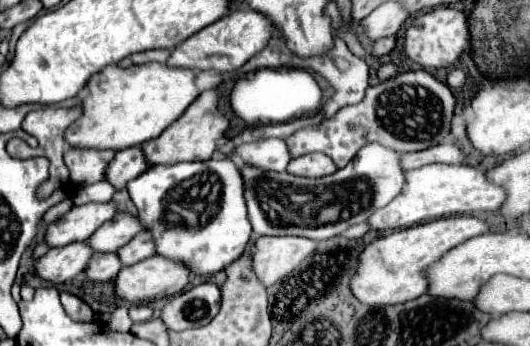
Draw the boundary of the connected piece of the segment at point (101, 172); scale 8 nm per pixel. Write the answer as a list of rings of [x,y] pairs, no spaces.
[[[68,147],[64,153],[64,163],[70,169],[70,179],[74,179],[76,185],[92,185],[106,179],[108,163],[114,159],[116,151],[100,151],[100,149],[80,149],[80,147]]]

